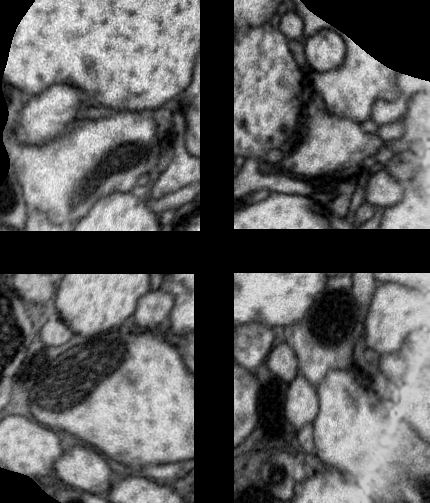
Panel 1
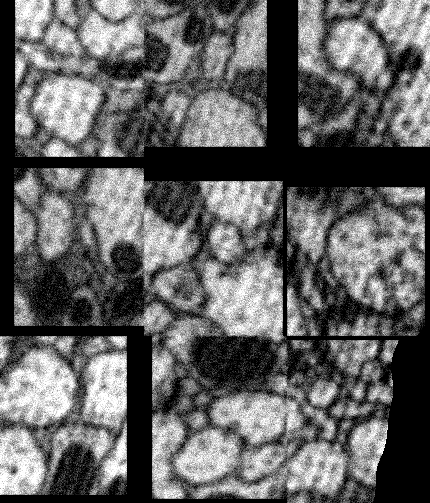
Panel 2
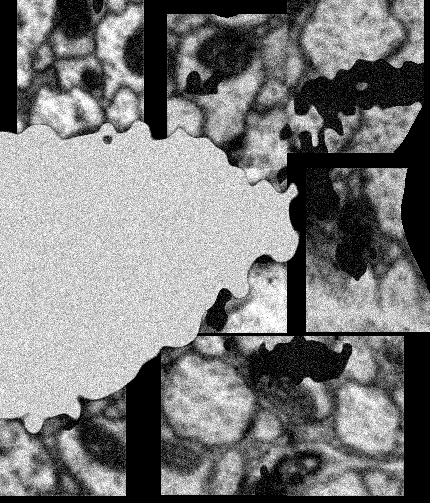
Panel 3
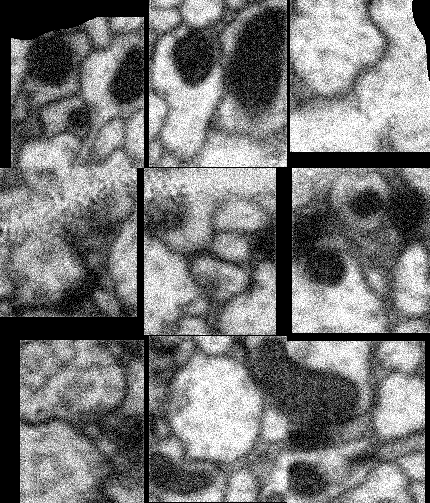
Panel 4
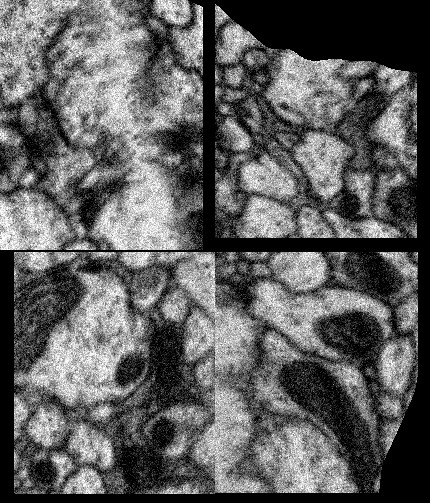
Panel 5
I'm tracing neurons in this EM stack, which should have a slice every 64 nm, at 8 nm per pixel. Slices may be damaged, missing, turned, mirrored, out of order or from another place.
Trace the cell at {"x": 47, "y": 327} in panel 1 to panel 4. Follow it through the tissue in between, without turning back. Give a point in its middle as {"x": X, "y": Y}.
{"x": 275, "y": 426}

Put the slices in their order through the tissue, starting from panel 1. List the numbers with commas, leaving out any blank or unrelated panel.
1, 3, 5, 2, 4

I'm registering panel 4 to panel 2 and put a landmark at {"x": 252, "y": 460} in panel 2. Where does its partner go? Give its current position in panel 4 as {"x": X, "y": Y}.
{"x": 116, "y": 136}

